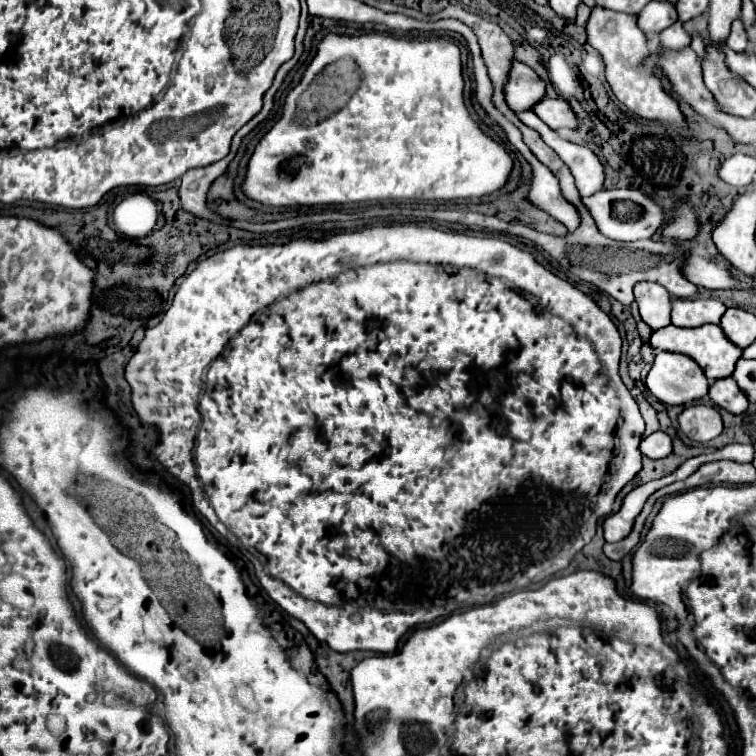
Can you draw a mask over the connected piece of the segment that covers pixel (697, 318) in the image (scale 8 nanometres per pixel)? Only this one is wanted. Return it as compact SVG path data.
M676 299L672 303L672 325L694 329L702 325L718 325L726 307L718 299L696 299L684 301Z

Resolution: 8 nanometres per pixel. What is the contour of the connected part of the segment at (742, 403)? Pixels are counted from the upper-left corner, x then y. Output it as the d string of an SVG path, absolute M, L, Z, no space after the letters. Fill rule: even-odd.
M718 379L710 385L710 399L714 401L716 407L730 411L732 415L740 415L746 411L748 407L748 399L746 395L738 389L734 379Z

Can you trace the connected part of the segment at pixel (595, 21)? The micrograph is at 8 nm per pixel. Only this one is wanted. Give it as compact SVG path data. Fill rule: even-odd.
M594 7L590 13L590 19L586 23L586 35L588 35L588 43L604 59L606 81L610 83L618 101L622 101L630 111L638 113L644 119L660 119L660 121L668 121L668 123L686 127L684 117L678 109L678 101L662 89L662 83L658 81L658 77L652 75L652 71L646 71L640 65L642 59L650 53L650 49L648 49L644 31L636 25L634 15Z

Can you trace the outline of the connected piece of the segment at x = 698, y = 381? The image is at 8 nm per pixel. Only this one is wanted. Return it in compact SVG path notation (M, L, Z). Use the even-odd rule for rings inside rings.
M658 353L644 383L666 405L686 405L708 393L708 379L700 365L682 353Z

